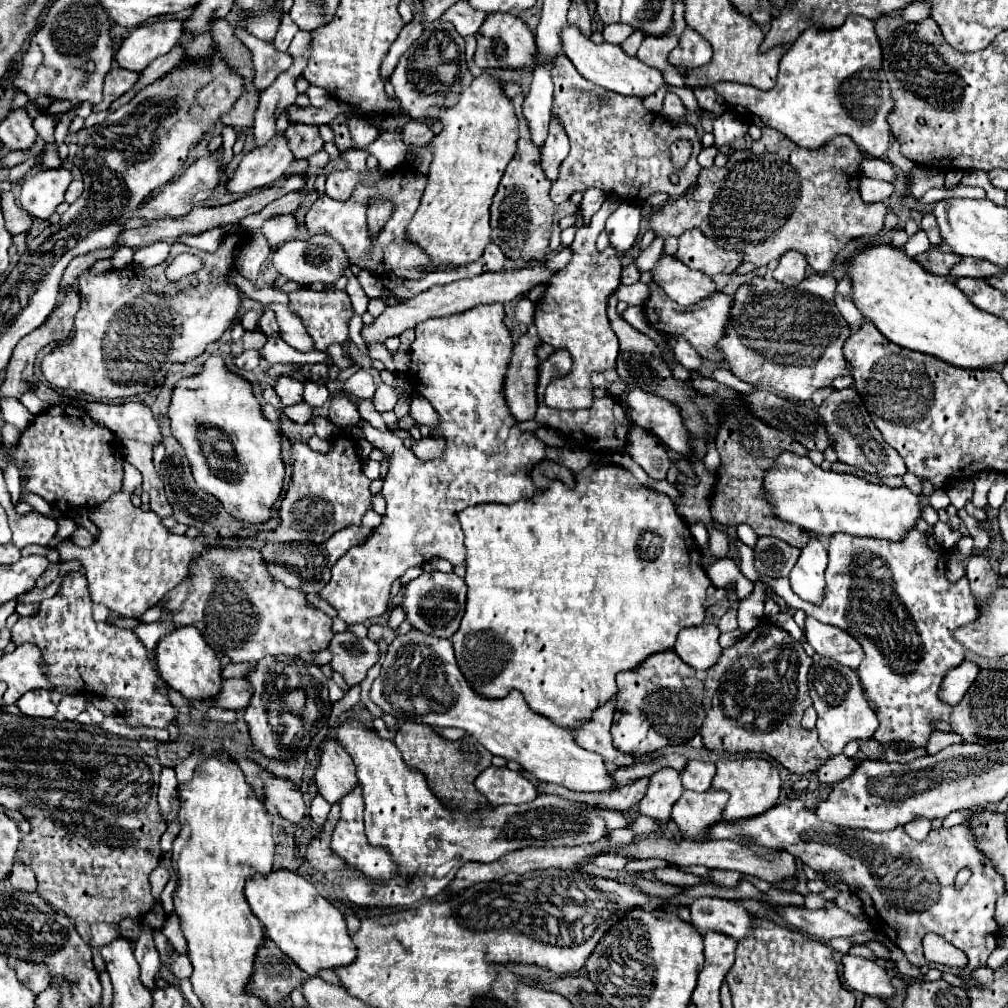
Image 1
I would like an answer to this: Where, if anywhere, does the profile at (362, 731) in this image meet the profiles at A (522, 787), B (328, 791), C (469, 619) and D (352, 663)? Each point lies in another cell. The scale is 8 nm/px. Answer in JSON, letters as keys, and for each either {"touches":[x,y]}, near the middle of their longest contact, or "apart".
{"A":{"touches":[513,803]},"B":{"touches":[351,758]},"C":"apart","D":"apart"}

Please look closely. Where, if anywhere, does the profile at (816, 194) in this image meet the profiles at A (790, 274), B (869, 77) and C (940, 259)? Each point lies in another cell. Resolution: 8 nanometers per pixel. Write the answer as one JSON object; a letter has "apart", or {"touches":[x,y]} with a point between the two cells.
{"A":{"touches":[798,253]},"B":{"touches":[817,147]},"C":"apart"}

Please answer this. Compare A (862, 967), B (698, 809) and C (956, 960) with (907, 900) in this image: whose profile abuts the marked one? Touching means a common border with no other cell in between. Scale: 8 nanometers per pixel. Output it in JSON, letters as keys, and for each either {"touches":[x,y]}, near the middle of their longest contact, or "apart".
{"A":"apart","B":{"touches":[710,826]},"C":{"touches":[949,944]}}

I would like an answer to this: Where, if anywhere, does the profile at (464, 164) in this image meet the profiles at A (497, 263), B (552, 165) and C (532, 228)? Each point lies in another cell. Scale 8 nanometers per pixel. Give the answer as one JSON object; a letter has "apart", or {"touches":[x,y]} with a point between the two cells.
{"A":{"touches":[485,248]},"B":"apart","C":{"touches":[505,167]}}

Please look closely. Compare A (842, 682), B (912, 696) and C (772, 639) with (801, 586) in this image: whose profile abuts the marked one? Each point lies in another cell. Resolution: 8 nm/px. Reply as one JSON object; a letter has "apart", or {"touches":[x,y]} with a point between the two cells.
{"A":"apart","B":{"touches":[822,592]},"C":"apart"}

